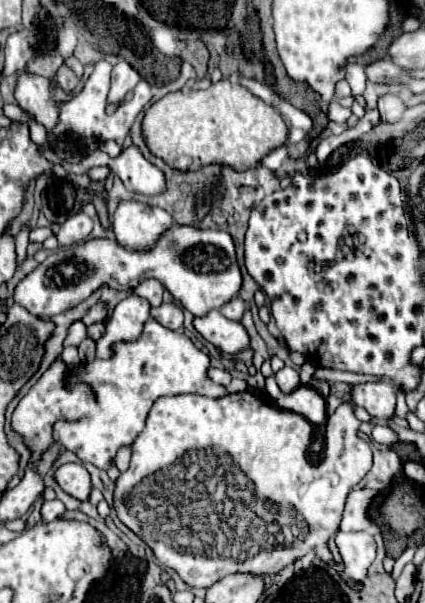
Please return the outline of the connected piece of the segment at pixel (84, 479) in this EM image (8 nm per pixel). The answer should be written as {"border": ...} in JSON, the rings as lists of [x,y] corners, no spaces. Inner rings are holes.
{"border":[[[62,464],[56,472],[54,472],[54,480],[58,482],[58,486],[78,498],[78,500],[88,500],[90,496],[90,474],[82,464]]]}

